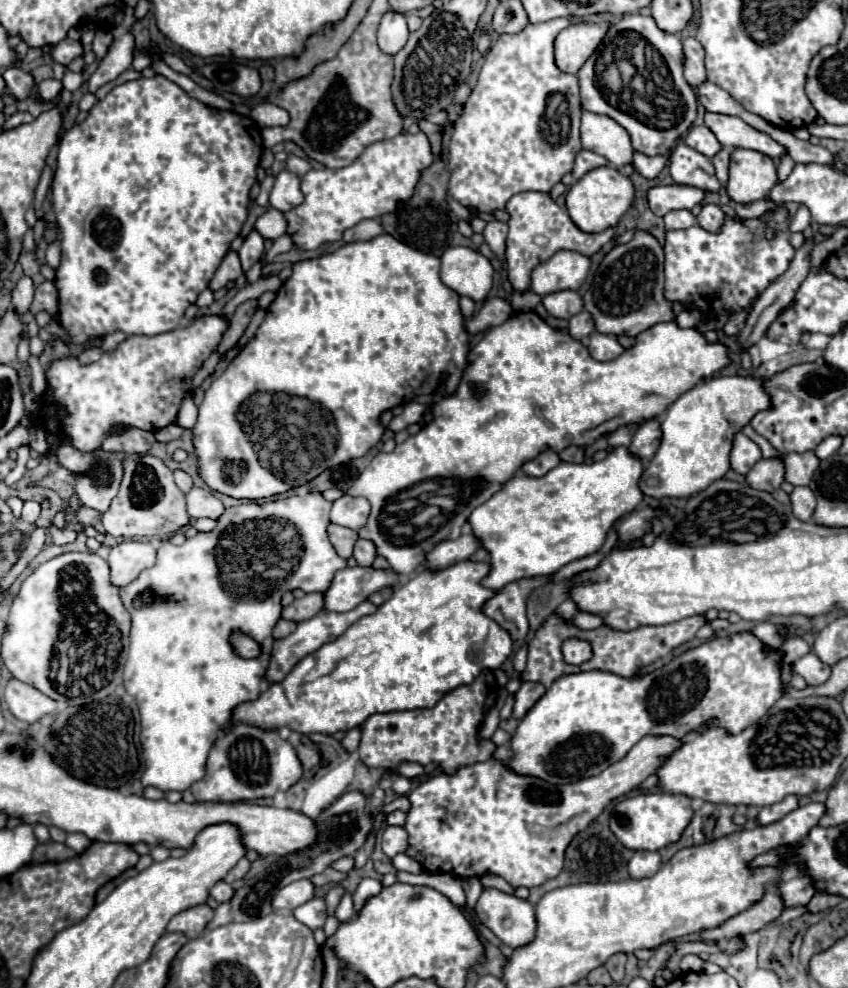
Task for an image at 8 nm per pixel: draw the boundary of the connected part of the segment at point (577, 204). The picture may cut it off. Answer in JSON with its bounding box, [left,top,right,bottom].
[567,165,633,233]

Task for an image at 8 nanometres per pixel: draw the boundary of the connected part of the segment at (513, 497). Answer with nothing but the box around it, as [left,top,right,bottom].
[469,447,641,591]

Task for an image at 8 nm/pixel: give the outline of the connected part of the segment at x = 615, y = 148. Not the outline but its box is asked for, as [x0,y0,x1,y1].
[581,111,633,167]

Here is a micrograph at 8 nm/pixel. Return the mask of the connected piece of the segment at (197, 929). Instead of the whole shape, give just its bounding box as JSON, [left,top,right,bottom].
[167,903,213,939]

